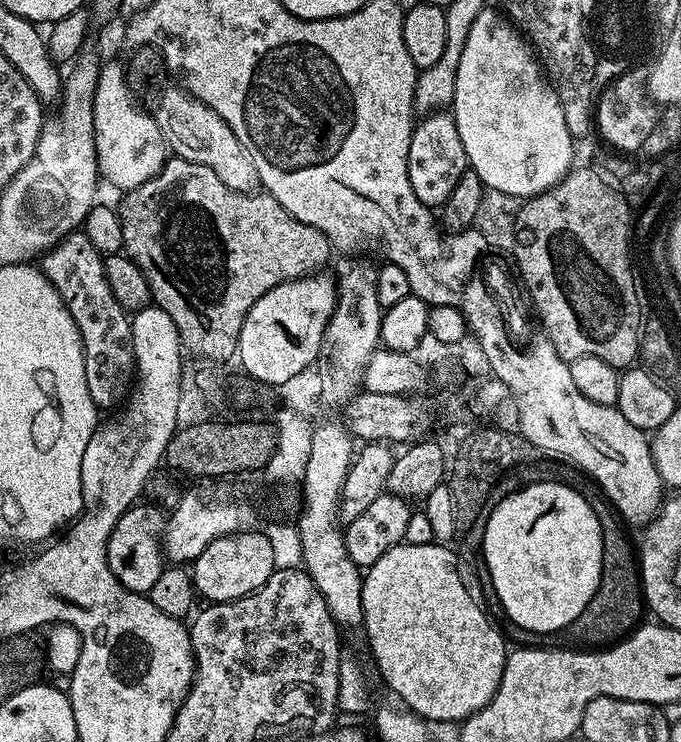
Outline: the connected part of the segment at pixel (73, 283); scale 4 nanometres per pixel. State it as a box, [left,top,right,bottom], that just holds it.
[42,230,136,410]

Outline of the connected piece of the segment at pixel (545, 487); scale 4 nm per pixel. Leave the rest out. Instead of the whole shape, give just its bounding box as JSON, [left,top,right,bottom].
[482,482,602,632]

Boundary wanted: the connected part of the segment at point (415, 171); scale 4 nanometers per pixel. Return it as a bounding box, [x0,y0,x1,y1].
[408,112,469,210]

